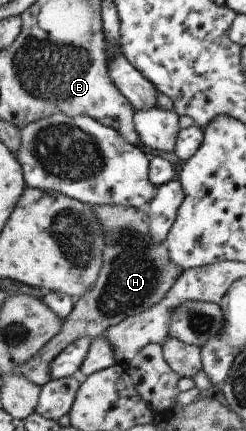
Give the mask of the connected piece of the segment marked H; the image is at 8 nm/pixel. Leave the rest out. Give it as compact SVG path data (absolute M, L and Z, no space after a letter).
M122 205L94 206L94 214L98 214L100 224L106 232L106 248L104 248L104 266L100 278L88 294L84 294L75 304L74 311L64 324L62 332L58 334L40 353L30 362L18 368L40 387L51 382L50 368L52 362L60 356L68 346L79 341L84 336L94 339L104 335L112 326L121 324L126 318L137 316L142 312L162 302L176 280L185 270L176 266L170 260L170 252L166 242L152 242L150 236L150 219L146 209L131 208Z

